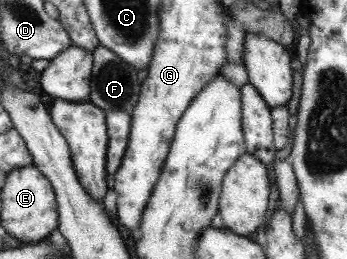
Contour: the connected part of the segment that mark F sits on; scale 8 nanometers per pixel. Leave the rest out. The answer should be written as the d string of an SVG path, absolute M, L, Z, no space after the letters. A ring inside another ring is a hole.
M102 45L92 53L94 75L91 77L89 101L106 112L125 110L133 114L142 88L138 70Z

